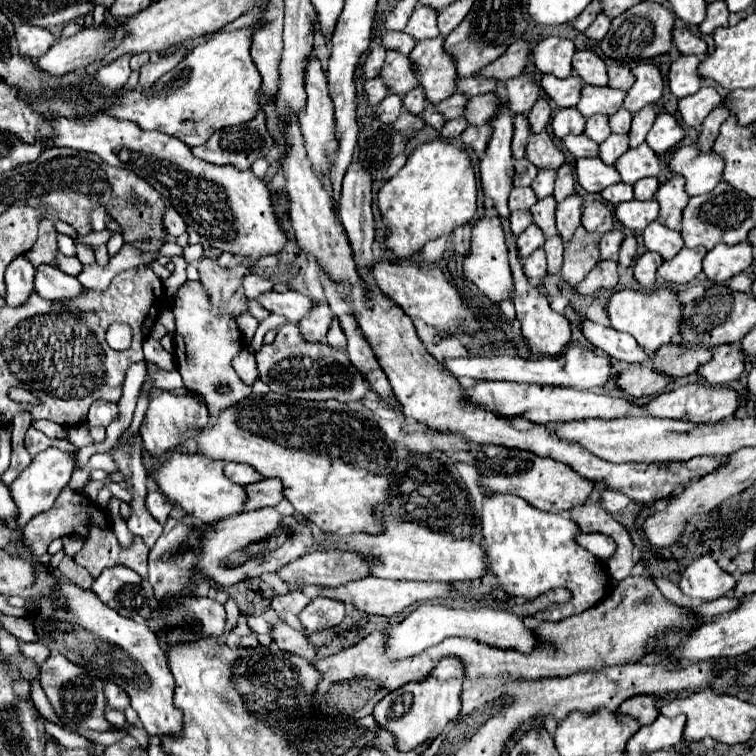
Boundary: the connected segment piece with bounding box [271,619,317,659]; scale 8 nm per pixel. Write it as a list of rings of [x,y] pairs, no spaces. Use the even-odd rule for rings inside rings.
[[[277,619],[273,625],[271,625],[271,639],[277,643],[279,649],[283,651],[289,651],[289,653],[297,653],[297,655],[303,655],[307,659],[313,659],[315,653],[317,653],[317,647],[313,647],[309,643],[309,637],[305,637],[301,631],[289,627],[285,621]]]

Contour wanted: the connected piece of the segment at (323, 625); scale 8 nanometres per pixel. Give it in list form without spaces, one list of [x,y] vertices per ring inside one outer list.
[[[315,597],[301,613],[299,613],[299,621],[303,627],[305,635],[323,631],[323,629],[331,629],[335,625],[339,625],[345,617],[345,605],[331,601],[331,599],[323,599],[323,597]]]

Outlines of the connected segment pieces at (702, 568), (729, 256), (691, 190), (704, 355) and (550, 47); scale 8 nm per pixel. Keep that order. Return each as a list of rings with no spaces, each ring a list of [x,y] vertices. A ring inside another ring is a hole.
[[[709,555],[695,559],[681,575],[681,591],[689,597],[713,601],[735,587],[735,577],[725,573]]]
[[[747,241],[739,245],[717,245],[703,259],[705,277],[715,283],[725,283],[727,279],[739,275],[751,265],[753,261],[751,251],[753,247],[747,245]]]
[[[695,145],[679,147],[667,163],[669,171],[685,179],[687,195],[703,195],[711,191],[723,175],[723,159],[713,151],[701,153]]]
[[[669,343],[651,355],[651,367],[657,373],[679,379],[679,377],[695,373],[697,367],[707,363],[709,359],[711,359],[711,351],[705,347],[689,347],[687,349],[687,347],[681,347],[679,343],[675,343],[675,345]]]
[[[547,37],[539,41],[533,51],[533,63],[539,73],[549,73],[559,79],[565,79],[571,75],[571,57],[575,53],[575,45],[569,39],[559,39],[559,37]]]

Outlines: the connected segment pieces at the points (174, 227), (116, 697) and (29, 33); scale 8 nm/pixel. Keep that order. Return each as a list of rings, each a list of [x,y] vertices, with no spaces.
[[[169,207],[167,209],[167,213],[165,213],[165,229],[167,229],[167,233],[169,235],[173,235],[173,237],[179,237],[179,235],[183,235],[185,233],[185,223],[183,223],[183,219],[181,219],[181,215],[173,209],[173,207]]]
[[[111,681],[105,684],[105,697],[107,697],[107,703],[119,711],[125,711],[125,707],[130,705],[127,693]]]
[[[19,25],[15,27],[15,35],[19,41],[19,51],[27,57],[41,57],[55,43],[55,37],[47,29],[39,29],[35,25]]]

